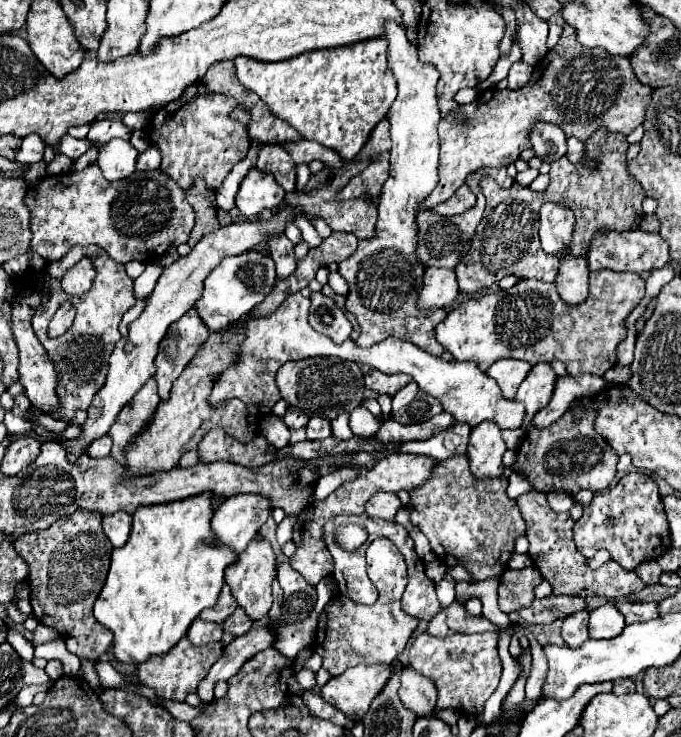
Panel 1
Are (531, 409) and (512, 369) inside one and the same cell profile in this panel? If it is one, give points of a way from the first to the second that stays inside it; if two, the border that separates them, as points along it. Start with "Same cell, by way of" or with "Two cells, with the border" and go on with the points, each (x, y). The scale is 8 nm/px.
Two cells, with the border (514, 399), (516, 397), (520, 384), (524, 381), (524, 378), (526, 378), (528, 372), (532, 369), (532, 365)

